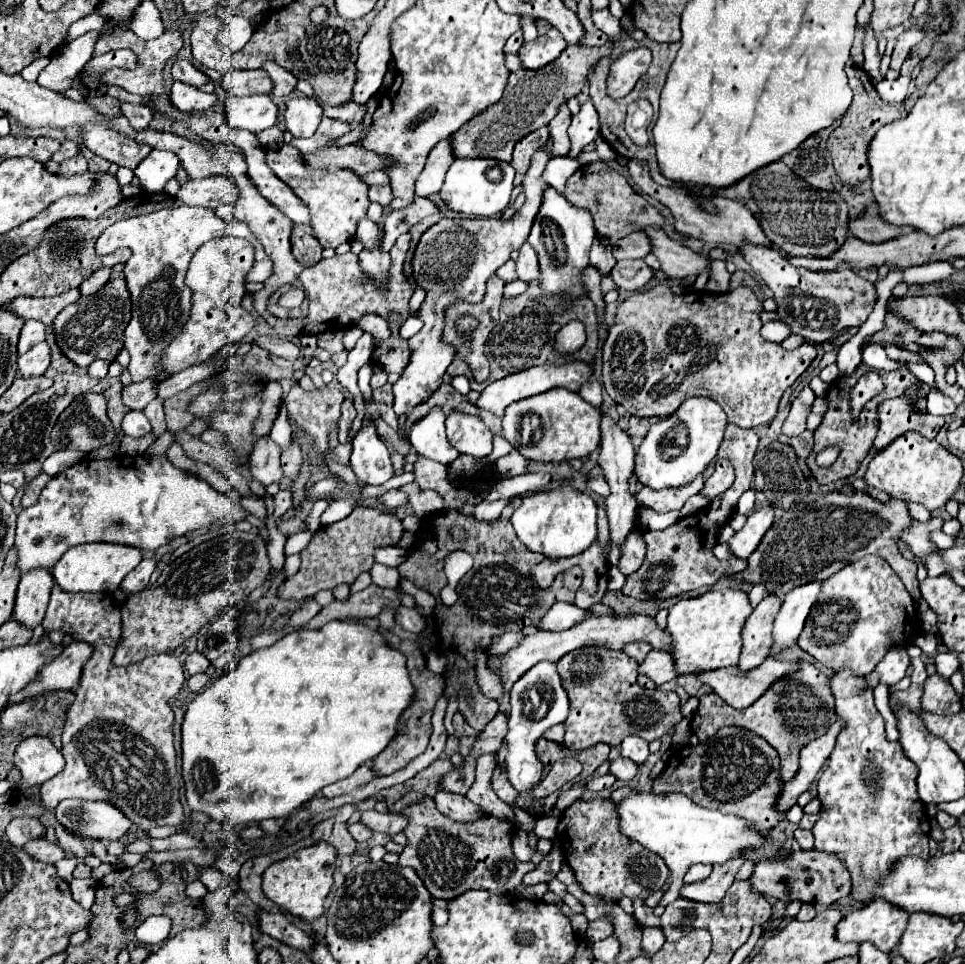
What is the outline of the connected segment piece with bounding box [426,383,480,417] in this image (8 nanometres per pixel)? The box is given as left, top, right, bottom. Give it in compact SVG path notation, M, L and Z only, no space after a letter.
M442 383L440 389L438 389L426 403L428 403L426 413L430 413L432 407L440 407L446 417L448 417L452 411L460 411L460 413L466 413L466 415L480 417L477 408L474 407L474 405L470 405L462 393L454 391L454 387L452 387L450 383Z

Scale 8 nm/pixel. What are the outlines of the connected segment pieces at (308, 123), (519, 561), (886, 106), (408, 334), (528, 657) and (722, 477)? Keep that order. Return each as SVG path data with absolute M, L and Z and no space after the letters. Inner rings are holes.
M294 97L286 105L286 129L292 137L312 137L322 119L320 103L314 97Z
M438 511L434 515L428 515L422 519L422 525L428 525L428 531L438 531L438 551L428 557L418 549L412 549L408 555L408 561L398 567L400 575L414 585L426 589L436 597L436 629L440 635L440 651L448 659L448 667L444 671L446 679L446 695L450 697L452 693L458 693L458 703L460 703L460 713L466 717L468 725L476 731L482 731L498 713L498 705L494 699L486 699L474 677L474 647L482 645L486 649L492 641L494 635L506 633L506 631L520 631L524 625L538 625L540 619L546 615L546 611L556 603L556 601L574 601L574 593L580 587L580 569L572 569L556 577L554 585L548 589L536 589L532 585L532 575L530 567L534 563L540 563L542 557L540 553L532 553L514 535L510 519L496 519L496 521L476 521L474 517L462 515L458 511ZM452 527L464 529L466 537L462 541L452 537ZM452 551L466 551L474 557L474 567L458 581L458 601L452 607L442 605L440 601L440 589L446 585L446 577L440 571L442 559L452 553ZM466 697L472 697L472 705L468 703Z
M848 63L846 65L846 73L848 73L848 79L850 79L850 89L854 93L854 101L850 105L850 109L846 111L846 115L842 117L840 125L832 131L830 139L828 139L828 151L832 155L832 161L834 161L834 169L840 177L842 183L846 185L860 185L862 181L866 181L870 177L870 169L868 169L868 145L874 137L874 133L882 127L882 125L888 125L892 123L894 119L898 117L906 117L906 109L904 109L904 103L888 103L888 101L882 101L870 75Z
M409 317L400 329L400 337L402 339L410 339L413 335L418 333L423 326L423 322L416 320L414 317Z
M616 615L616 617L588 617L580 623L576 623L574 627L560 631L560 633L538 631L534 635L524 637L516 647L512 647L510 651L506 651L500 657L500 663L496 667L496 673L498 673L502 687L504 687L504 693L496 699L500 705L500 713L510 717L510 689L512 689L514 681L518 681L536 663L540 663L540 661L556 663L566 653L570 653L578 647L584 647L584 645L602 645L608 649L622 649L630 641L646 641L654 649L668 649L668 633L664 633L664 629L658 629L654 617L648 617L648 615L642 615L642 617L620 617L620 615Z
M718 459L714 473L710 475L710 479L706 481L706 485L704 485L704 489L700 493L706 495L708 499L714 499L716 495L724 493L732 483L734 483L732 463L728 463L726 459Z

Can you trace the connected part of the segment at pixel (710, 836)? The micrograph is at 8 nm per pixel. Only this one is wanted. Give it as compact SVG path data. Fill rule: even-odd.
M636 793L616 805L620 813L622 833L638 841L652 853L660 855L670 869L670 887L664 893L662 905L670 905L674 899L678 899L678 891L684 885L682 877L696 863L722 865L736 857L742 857L752 863L760 863L760 861L782 861L790 855L790 853L782 853L780 841L762 835L746 819L738 815L724 815L720 811L698 807L692 799L680 793L678 795Z

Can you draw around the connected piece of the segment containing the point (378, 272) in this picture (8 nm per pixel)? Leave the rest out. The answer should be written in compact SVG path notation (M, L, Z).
M382 235L378 237L378 245L376 245L376 247L372 247L372 249L362 249L358 257L360 257L362 269L370 275L370 279L374 279L376 283L386 281L390 257L388 257L388 253L382 251Z

